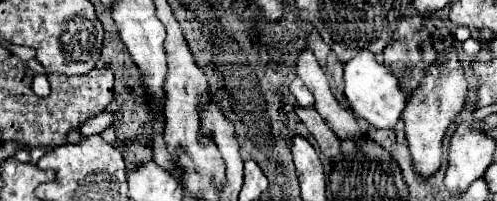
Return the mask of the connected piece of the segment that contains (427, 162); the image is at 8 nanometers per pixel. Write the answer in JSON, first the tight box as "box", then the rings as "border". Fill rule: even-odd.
{"box":[403,49,467,179],"border":[[[449,49],[449,51],[451,51],[451,57],[447,61],[439,61],[439,65],[431,65],[431,69],[427,69],[427,77],[423,79],[423,85],[415,89],[415,93],[411,95],[411,99],[403,109],[405,135],[407,135],[409,151],[413,155],[415,171],[425,179],[439,169],[441,139],[447,127],[453,123],[455,115],[461,111],[461,107],[467,101],[467,79],[465,79],[461,61],[455,49]]]}

